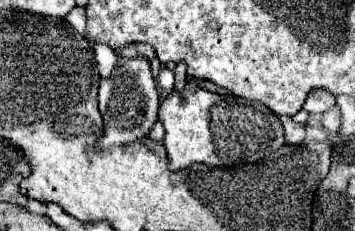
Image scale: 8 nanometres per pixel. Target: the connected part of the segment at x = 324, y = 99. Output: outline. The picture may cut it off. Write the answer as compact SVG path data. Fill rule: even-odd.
M315 90L303 104L303 110L309 114L323 114L335 106L335 96L327 94L327 90Z

